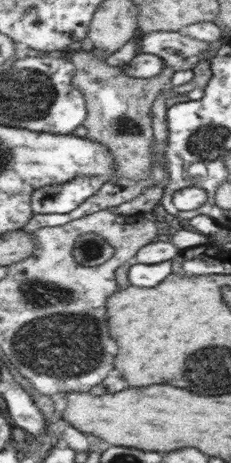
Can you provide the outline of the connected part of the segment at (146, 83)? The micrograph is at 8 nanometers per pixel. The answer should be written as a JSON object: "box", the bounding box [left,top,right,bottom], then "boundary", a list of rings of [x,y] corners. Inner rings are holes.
{"box":[65,47,173,181],"boundary":[[[73,47],[65,54],[74,67],[70,82],[80,90],[86,104],[86,115],[80,124],[86,130],[85,139],[103,145],[112,156],[110,177],[128,178],[132,181],[150,179],[150,142],[152,142],[152,120],[150,108],[162,88],[169,85],[173,72],[163,67],[161,73],[152,78],[133,78],[122,71],[122,67],[111,67],[105,63],[106,56],[95,57],[90,52]]]}

